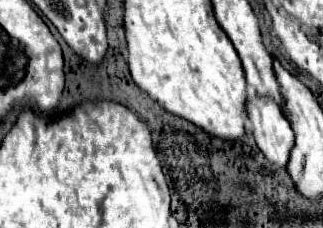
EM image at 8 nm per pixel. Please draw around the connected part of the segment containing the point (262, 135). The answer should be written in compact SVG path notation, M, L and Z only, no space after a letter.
M258 93L250 95L252 99L246 101L246 113L252 125L256 145L274 167L286 167L294 141L290 123L282 115L274 99L262 97Z

